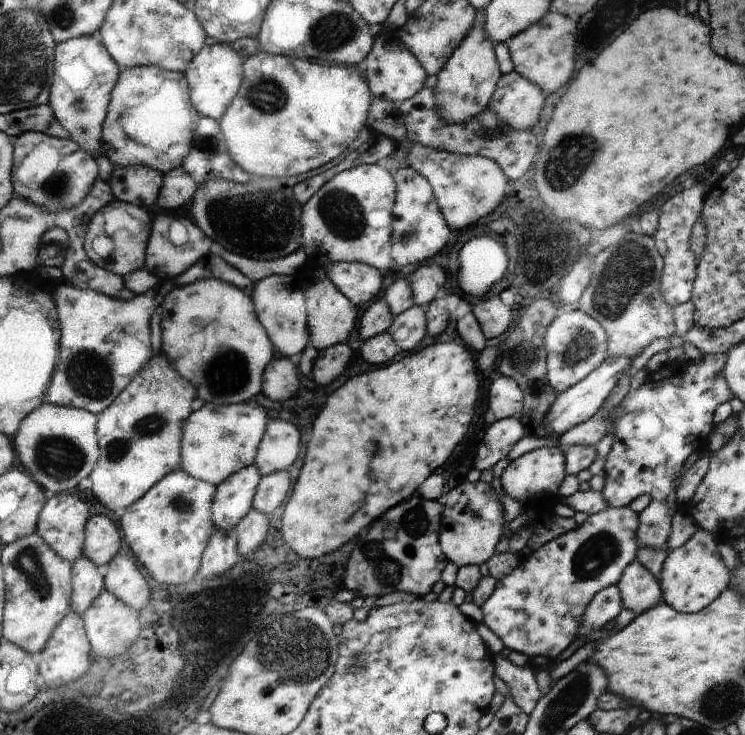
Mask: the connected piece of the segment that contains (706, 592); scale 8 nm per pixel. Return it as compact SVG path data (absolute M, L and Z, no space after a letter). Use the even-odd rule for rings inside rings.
M697 528L693 536L677 550L667 552L667 558L659 570L661 602L681 614L697 614L715 602L729 588L729 568L721 558L717 534Z

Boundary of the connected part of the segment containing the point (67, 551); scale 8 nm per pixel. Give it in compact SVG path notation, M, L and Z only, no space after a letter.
M77 492L49 496L49 502L45 504L45 510L41 512L41 522L39 522L37 534L41 534L41 538L45 538L45 542L49 542L49 546L53 546L53 550L57 554L61 554L61 558L65 558L69 562L77 562L85 556L87 526L89 526L87 520L91 520L89 506L77 496Z

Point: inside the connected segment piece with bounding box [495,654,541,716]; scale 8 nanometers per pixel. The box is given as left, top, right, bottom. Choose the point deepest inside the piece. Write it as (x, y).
(520, 682)

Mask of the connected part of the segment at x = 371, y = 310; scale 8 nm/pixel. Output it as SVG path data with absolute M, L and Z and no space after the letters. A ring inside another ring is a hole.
M381 296L377 300L373 300L365 310L363 310L363 318L359 324L359 332L363 336L363 340L371 340L379 334L385 334L391 330L393 320L395 320L395 312L389 306L389 302Z

